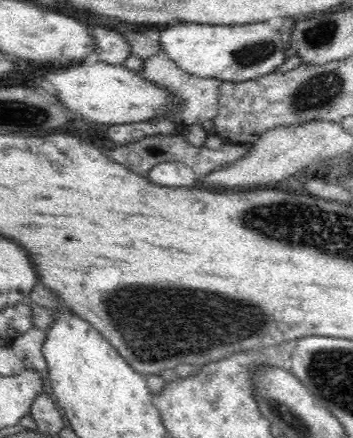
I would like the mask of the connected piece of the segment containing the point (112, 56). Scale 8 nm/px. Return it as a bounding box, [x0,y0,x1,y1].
[89,27,130,65]

